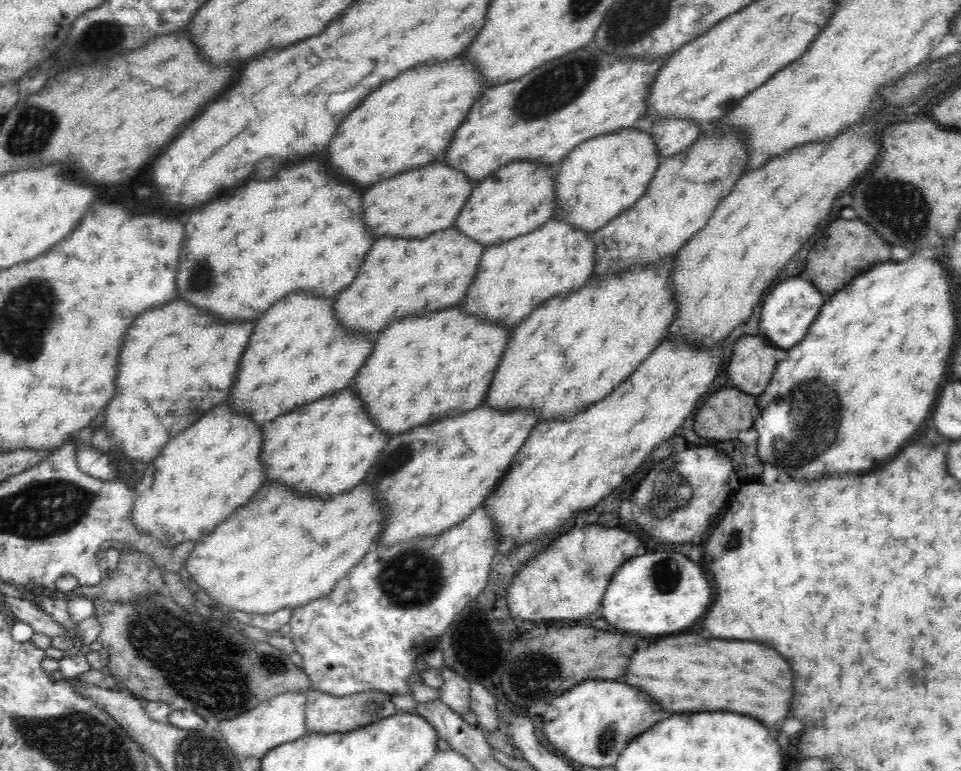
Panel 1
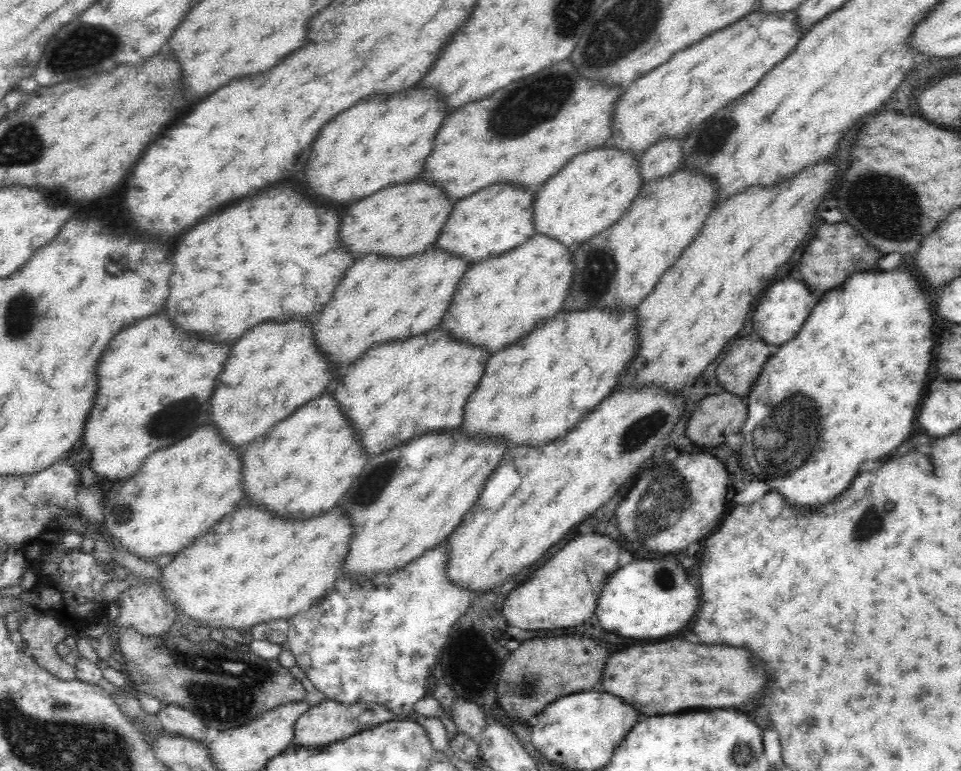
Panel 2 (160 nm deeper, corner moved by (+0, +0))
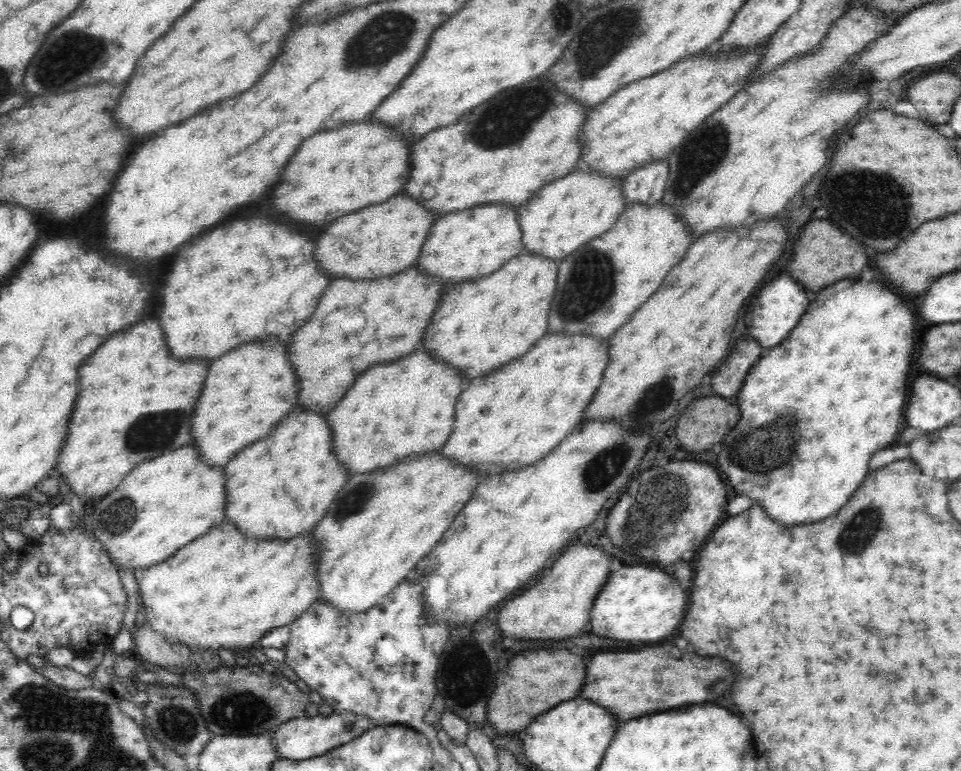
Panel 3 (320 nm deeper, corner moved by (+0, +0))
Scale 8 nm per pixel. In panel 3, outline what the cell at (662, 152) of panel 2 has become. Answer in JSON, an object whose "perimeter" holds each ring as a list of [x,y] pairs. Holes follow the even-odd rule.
{"perimeter":[[[656,161],[634,169],[622,182],[624,206],[630,204],[646,204],[650,207],[663,196],[668,176],[666,161]]]}

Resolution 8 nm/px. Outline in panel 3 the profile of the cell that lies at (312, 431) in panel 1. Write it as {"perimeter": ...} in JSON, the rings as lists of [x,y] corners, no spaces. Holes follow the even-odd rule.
{"perimeter":[[[294,408],[272,427],[270,434],[254,444],[244,448],[238,456],[234,456],[224,466],[226,501],[225,520],[232,523],[238,520],[238,530],[246,528],[246,534],[256,532],[258,536],[276,536],[276,539],[291,539],[298,537],[298,532],[310,534],[326,514],[329,506],[334,502],[338,492],[342,490],[344,482],[349,476],[346,469],[340,466],[340,462],[332,454],[330,446],[330,430],[322,416],[314,412],[306,412],[302,408]]]}

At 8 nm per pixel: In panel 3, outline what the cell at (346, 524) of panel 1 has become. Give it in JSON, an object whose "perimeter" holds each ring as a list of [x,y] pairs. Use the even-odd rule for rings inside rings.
{"perimeter":[[[224,520],[220,524],[214,525],[206,534],[199,536],[186,546],[180,547],[172,556],[168,557],[164,562],[150,566],[150,568],[140,569],[136,572],[136,580],[138,583],[139,594],[139,614],[146,617],[146,621],[150,624],[150,629],[160,633],[162,637],[172,640],[174,636],[178,636],[178,640],[186,640],[186,644],[198,644],[198,648],[226,648],[232,652],[240,652],[240,650],[252,649],[254,645],[273,628],[293,623],[307,608],[318,599],[319,580],[314,575],[314,546],[310,536],[304,538],[292,537],[291,539],[276,540],[254,540],[254,538],[244,538],[242,532],[238,532],[234,528],[234,524]]]}

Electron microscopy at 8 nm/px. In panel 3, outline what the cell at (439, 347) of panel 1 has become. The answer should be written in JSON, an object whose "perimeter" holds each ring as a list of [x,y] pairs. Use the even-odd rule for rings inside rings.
{"perimeter":[[[414,352],[388,366],[372,366],[356,378],[354,386],[328,414],[330,428],[334,428],[334,444],[338,444],[338,456],[346,460],[342,466],[346,470],[350,466],[350,476],[354,476],[354,472],[372,472],[378,466],[386,468],[386,464],[394,464],[394,460],[402,460],[402,456],[412,456],[414,452],[430,452],[430,448],[442,450],[454,426],[454,408],[460,392],[460,374],[454,367],[432,358],[429,352]]]}

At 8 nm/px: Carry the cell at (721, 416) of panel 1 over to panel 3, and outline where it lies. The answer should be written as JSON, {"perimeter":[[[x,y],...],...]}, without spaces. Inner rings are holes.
{"perimeter":[[[720,395],[698,396],[678,420],[676,436],[684,450],[704,452],[723,437],[731,435],[731,429],[740,420],[740,409],[733,400]]]}

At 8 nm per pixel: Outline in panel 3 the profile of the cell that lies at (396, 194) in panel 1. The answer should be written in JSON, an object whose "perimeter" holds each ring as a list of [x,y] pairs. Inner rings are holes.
{"perimeter":[[[408,196],[391,197],[380,206],[372,206],[332,222],[318,238],[316,260],[322,260],[320,268],[326,264],[326,268],[334,272],[334,278],[386,276],[386,272],[402,272],[414,265],[435,219]]]}

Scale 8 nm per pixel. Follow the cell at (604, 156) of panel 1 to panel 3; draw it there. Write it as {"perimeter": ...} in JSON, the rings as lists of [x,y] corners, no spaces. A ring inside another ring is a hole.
{"perimeter":[[[576,166],[566,176],[544,185],[530,200],[516,208],[524,253],[542,255],[560,263],[570,253],[610,230],[626,207],[622,182],[623,179],[612,179],[602,176],[601,172]]]}

